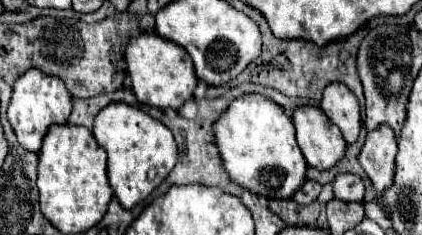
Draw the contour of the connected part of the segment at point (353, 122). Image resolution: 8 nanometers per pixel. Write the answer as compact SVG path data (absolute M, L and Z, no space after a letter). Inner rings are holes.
M333 82L323 90L323 98L319 108L323 114L341 130L347 144L353 144L359 136L361 128L361 110L359 102L349 92L349 88L341 82Z

